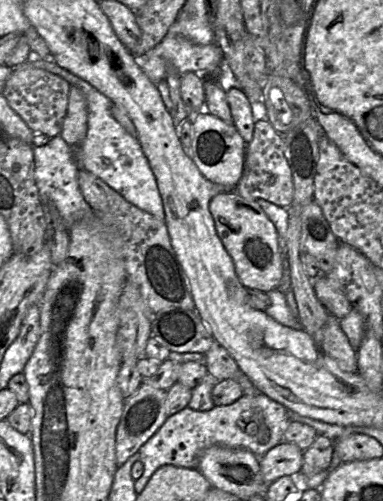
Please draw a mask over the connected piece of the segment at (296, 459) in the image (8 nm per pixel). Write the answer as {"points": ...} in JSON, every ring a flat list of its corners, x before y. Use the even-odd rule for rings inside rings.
{"points":[[282,442,259,458,261,474,270,485,282,476,297,476,303,466,304,451,294,443]]}

